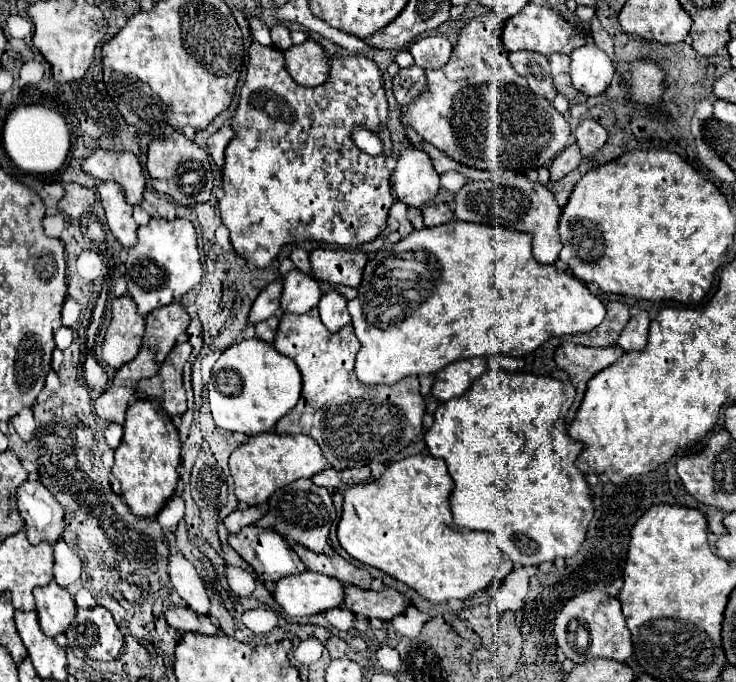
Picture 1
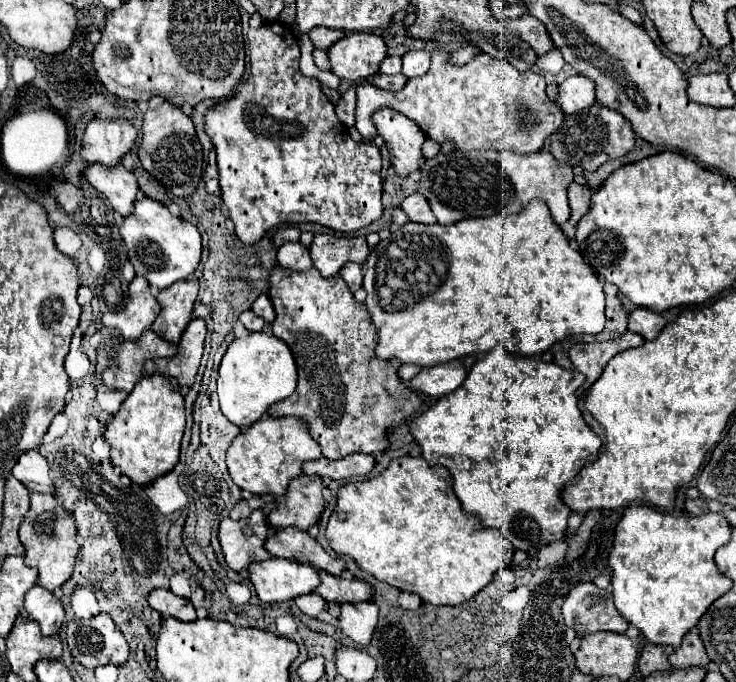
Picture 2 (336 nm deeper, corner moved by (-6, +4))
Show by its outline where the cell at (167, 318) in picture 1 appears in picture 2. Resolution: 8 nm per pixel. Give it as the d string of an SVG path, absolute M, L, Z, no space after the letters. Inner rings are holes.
M183 280L161 290L157 294L161 314L153 322L151 330L157 336L165 338L167 342L177 344L183 330L193 320L193 304L197 300L197 290L199 290L197 280Z

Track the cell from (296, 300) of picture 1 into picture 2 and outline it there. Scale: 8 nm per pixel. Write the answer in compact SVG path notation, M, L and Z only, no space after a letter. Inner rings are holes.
M299 242L297 244L283 244L277 252L277 262L281 268L295 270L295 272L305 272L313 268L309 250L303 248Z

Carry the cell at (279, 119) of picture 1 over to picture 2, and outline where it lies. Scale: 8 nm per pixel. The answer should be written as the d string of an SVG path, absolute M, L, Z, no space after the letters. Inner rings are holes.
M265 22L261 28L249 30L247 40L249 40L249 52L251 52L251 72L249 72L245 84L241 86L241 90L239 90L237 96L233 96L231 100L225 100L225 102L209 108L207 114L205 114L205 130L207 130L209 138L211 138L211 142L215 144L215 152L217 152L221 200L229 208L229 218L235 224L237 238L243 244L257 244L269 230L273 230L277 226L283 226L283 224L315 222L315 224L331 228L331 230L355 232L355 230L359 230L359 228L369 226L371 222L375 222L383 214L383 202L381 202L383 178L381 178L381 152L379 152L379 148L375 144L371 144L371 142L355 142L349 136L347 128L337 118L335 106L331 104L331 100L321 90L319 80L317 78L307 78L307 76L301 74L301 70L299 70L299 46L297 46L297 38L295 38L295 34L289 28L285 28L281 22Z

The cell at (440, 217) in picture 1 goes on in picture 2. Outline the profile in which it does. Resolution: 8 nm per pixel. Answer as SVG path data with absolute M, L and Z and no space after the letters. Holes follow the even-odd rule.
M419 192L407 196L407 198L403 200L401 208L405 210L405 214L409 216L411 222L423 222L423 224L435 224L435 222L437 222L435 216L433 216L433 212L431 212L429 202L427 202L425 196L419 194Z

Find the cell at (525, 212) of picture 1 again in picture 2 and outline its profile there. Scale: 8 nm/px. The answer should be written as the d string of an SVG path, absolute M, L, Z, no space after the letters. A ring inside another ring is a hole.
M453 150L453 152L449 152L447 156L445 156L445 154L437 154L437 156L431 158L431 160L421 160L421 174L423 174L423 178L421 178L421 182L419 182L419 192L429 200L431 210L433 210L433 214L437 216L437 222L443 224L443 226L455 224L455 222L465 220L465 218L483 218L483 216L495 216L495 214L503 214L503 216L519 214L533 198L545 200L545 204L547 204L549 210L551 210L551 216L553 216L555 224L559 224L559 226L561 226L563 222L567 222L569 216L571 216L571 208L569 208L569 202L567 202L567 186L569 186L571 180L573 180L571 166L565 164L565 162L555 160L555 156L553 156L551 152L547 152L547 150L541 150L541 152L537 152L537 154L515 154L515 152L507 152L507 150L505 150L505 152L497 152L497 150L485 150L485 152L477 152L477 150L473 150L473 152L457 152L457 150Z

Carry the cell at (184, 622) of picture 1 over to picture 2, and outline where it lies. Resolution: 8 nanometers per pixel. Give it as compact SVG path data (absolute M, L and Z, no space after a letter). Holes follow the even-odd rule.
M163 588L153 590L149 594L149 606L153 610L157 610L161 616L173 616L173 618L179 618L183 622L197 620L193 604L187 598L173 594L171 590L163 590Z

